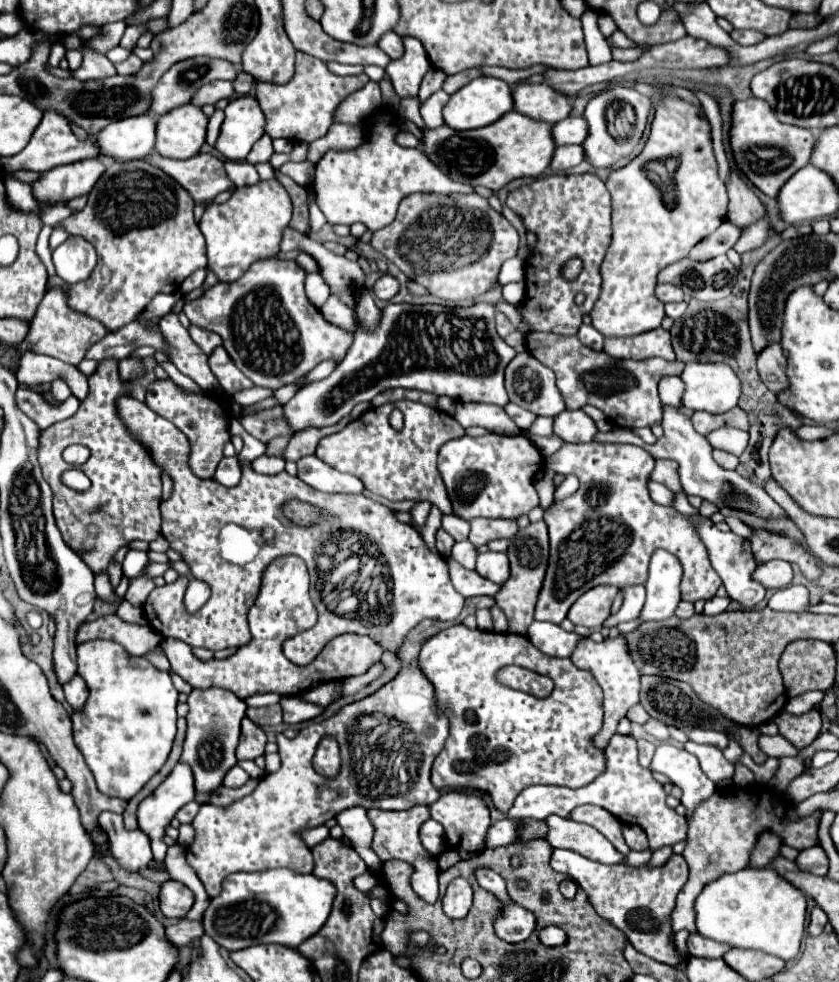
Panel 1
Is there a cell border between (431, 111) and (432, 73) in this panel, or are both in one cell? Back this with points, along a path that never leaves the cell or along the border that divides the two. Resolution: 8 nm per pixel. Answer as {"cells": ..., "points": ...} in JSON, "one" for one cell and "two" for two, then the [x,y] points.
{"cells":"two","points":[[420,105],[423,105],[433,94],[435,94],[435,92],[438,92],[442,89]]}

